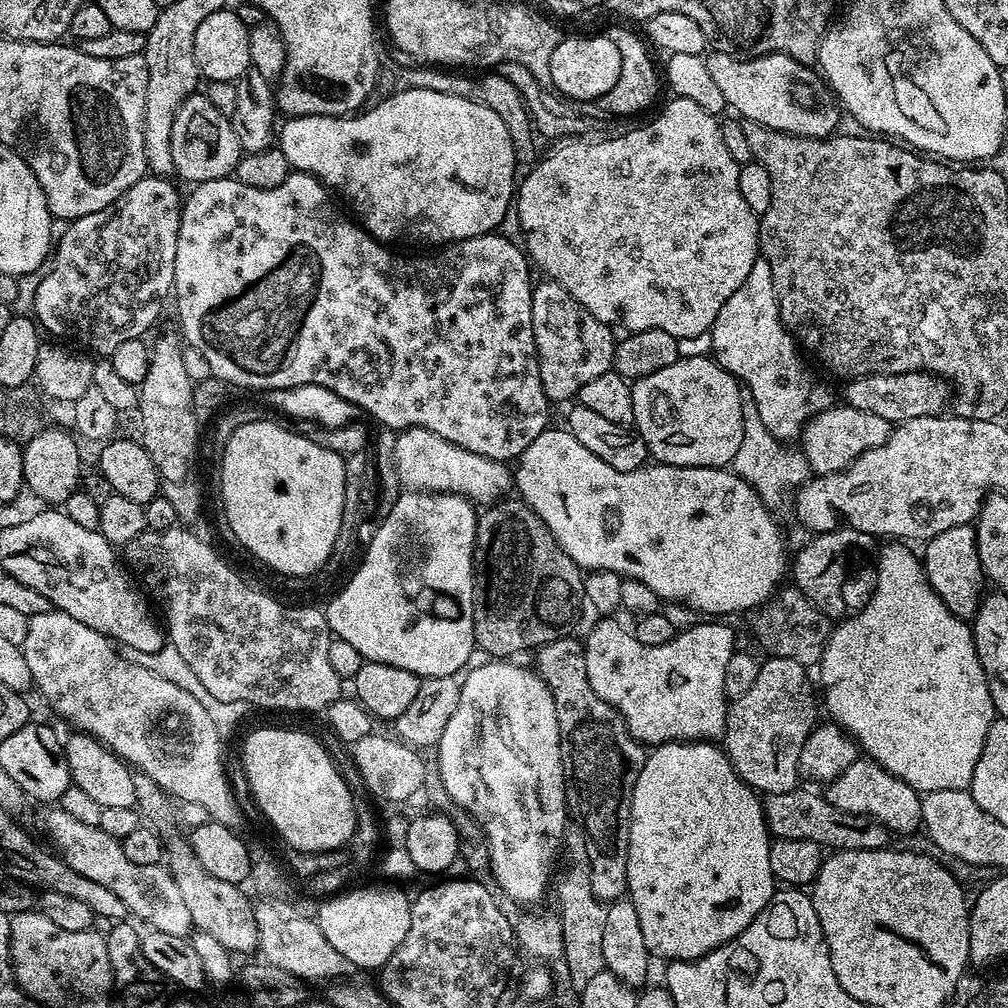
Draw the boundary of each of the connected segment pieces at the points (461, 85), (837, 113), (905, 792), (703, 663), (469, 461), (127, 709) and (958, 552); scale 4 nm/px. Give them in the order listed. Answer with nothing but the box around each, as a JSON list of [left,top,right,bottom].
[[396,66,538,166],[705,50,842,138],[826,758,922,836],[583,618,737,746],[392,428,514,506],[22,611,240,829],[923,524,986,618]]

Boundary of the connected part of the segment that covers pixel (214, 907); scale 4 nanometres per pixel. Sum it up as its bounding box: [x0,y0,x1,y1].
[164,835,259,954]

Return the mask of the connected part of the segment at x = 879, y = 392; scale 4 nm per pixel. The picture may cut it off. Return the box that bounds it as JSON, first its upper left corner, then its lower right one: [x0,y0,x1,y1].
[843,372,950,426]

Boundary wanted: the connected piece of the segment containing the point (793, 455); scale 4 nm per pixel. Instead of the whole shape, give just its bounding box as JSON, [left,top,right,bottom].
[730,399,810,510]

